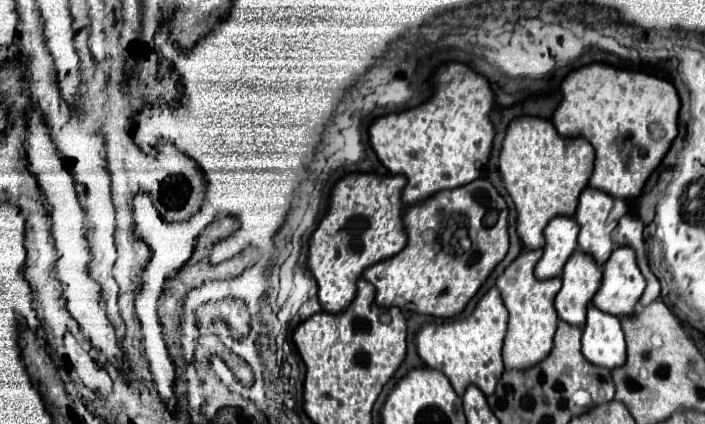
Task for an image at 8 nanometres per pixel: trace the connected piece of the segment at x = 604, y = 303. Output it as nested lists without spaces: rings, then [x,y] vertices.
[[[614,249],[602,271],[602,287],[594,295],[592,305],[614,317],[632,317],[646,287],[646,279],[636,265],[636,255],[632,249]]]

